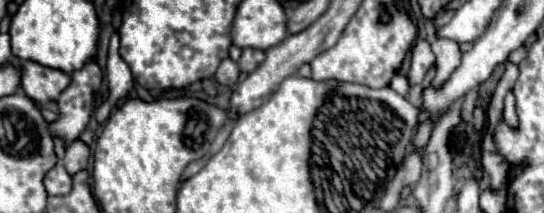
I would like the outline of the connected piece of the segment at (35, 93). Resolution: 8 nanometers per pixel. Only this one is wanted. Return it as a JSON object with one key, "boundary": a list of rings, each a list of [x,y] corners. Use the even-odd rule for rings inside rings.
{"boundary":[[[27,61],[21,67],[21,87],[25,95],[41,105],[47,101],[55,101],[69,81],[71,77],[67,73],[43,67],[35,61]]]}

